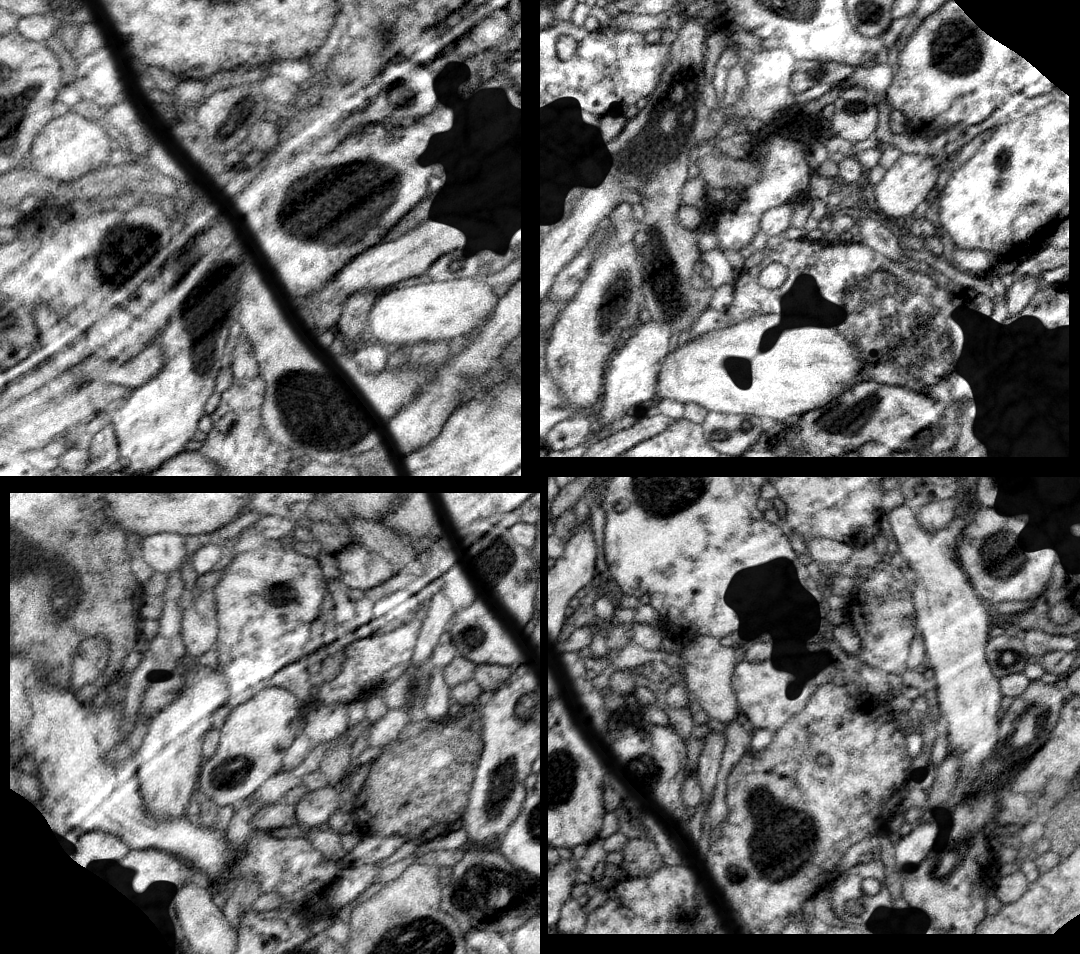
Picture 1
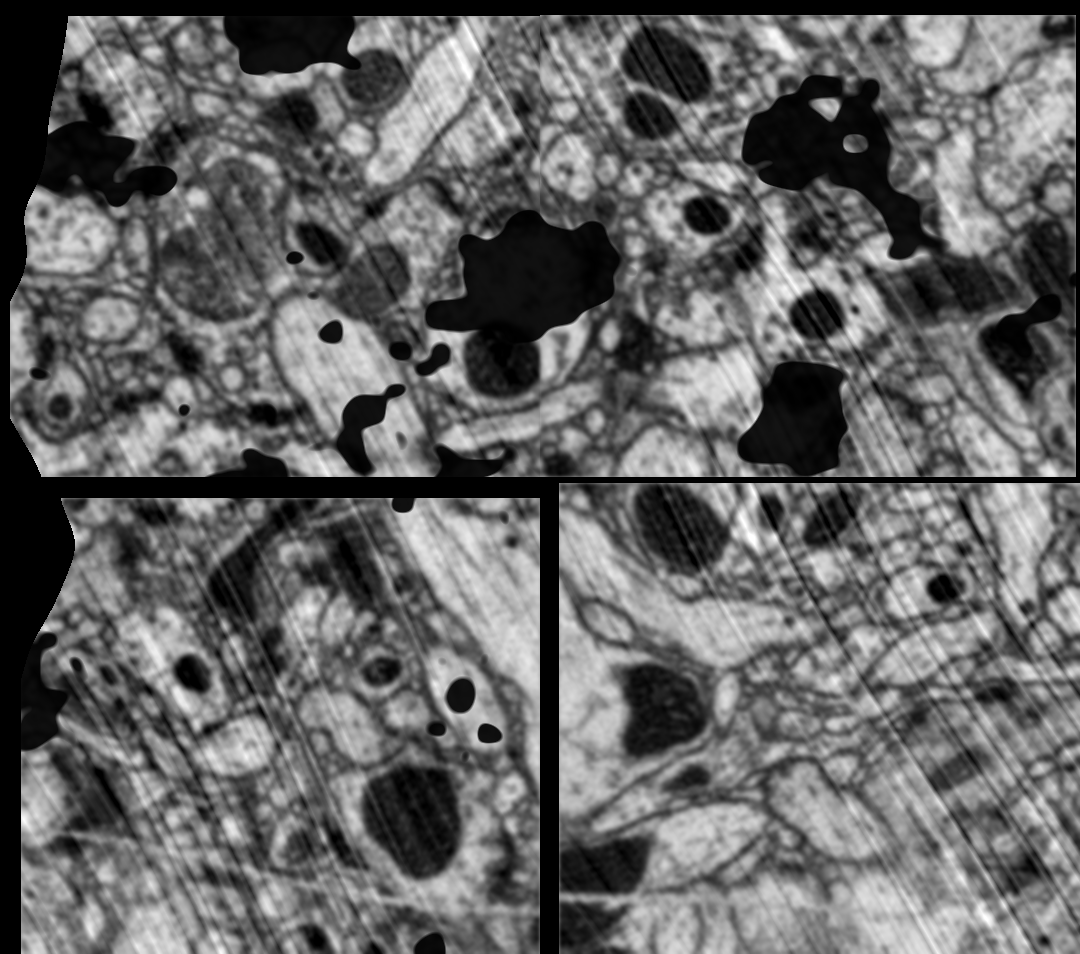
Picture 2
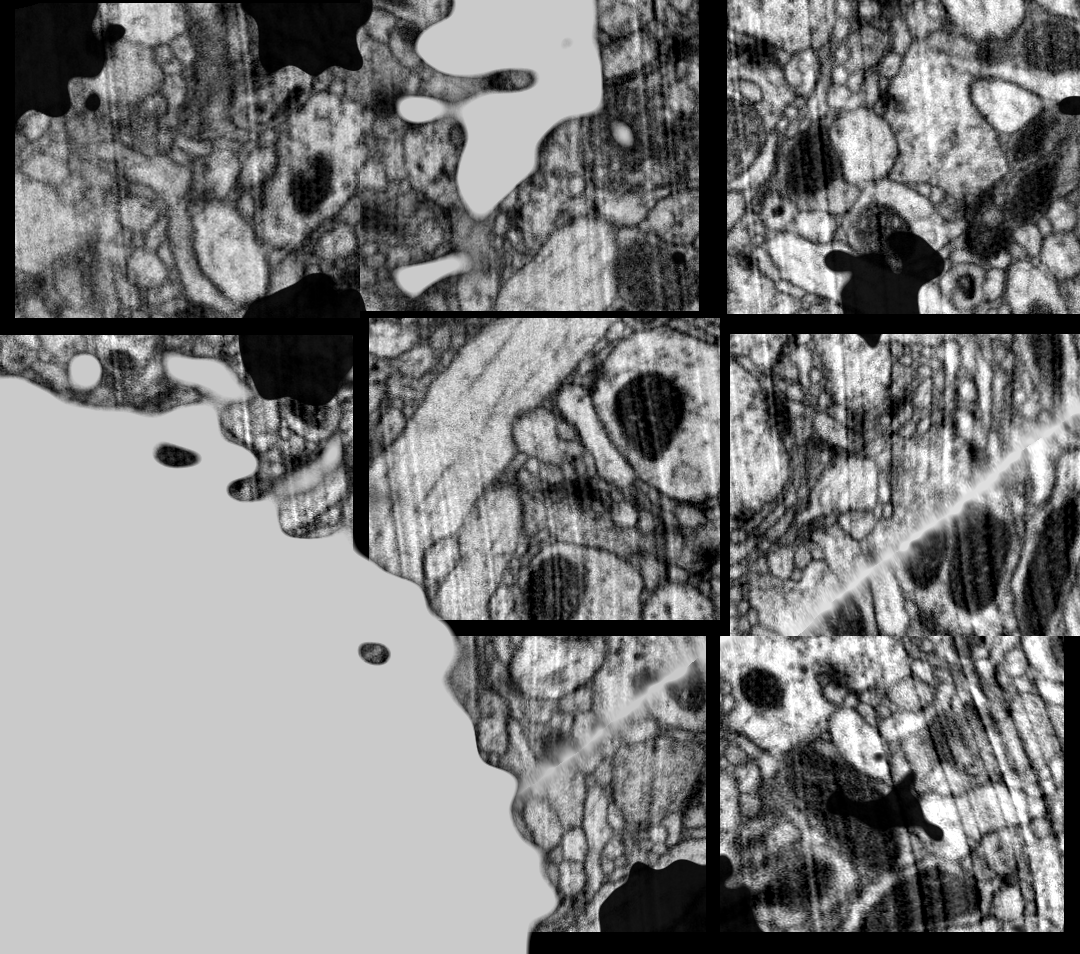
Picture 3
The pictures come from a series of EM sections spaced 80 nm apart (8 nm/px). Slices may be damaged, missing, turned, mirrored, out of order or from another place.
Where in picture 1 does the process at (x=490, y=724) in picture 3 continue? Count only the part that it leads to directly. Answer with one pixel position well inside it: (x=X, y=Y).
(x=395, y=611)

